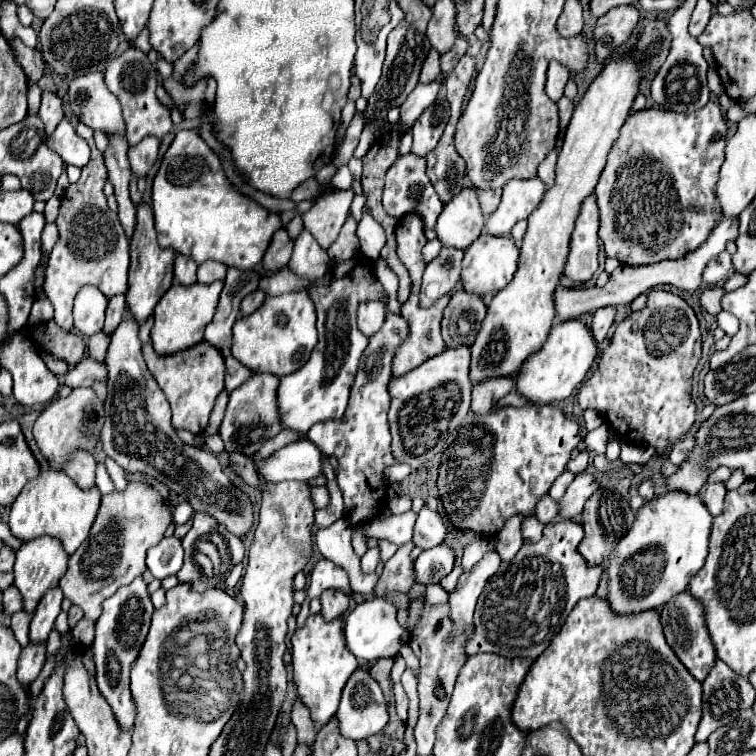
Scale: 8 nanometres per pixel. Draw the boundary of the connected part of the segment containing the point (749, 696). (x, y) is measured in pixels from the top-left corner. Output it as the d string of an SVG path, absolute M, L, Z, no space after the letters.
M717 659L715 667L707 675L707 679L703 681L703 717L701 717L695 739L697 741L707 741L713 731L717 731L725 725L731 725L743 709L749 709L753 705L753 701L755 701L755 687L751 685L749 677L737 675L721 659Z

